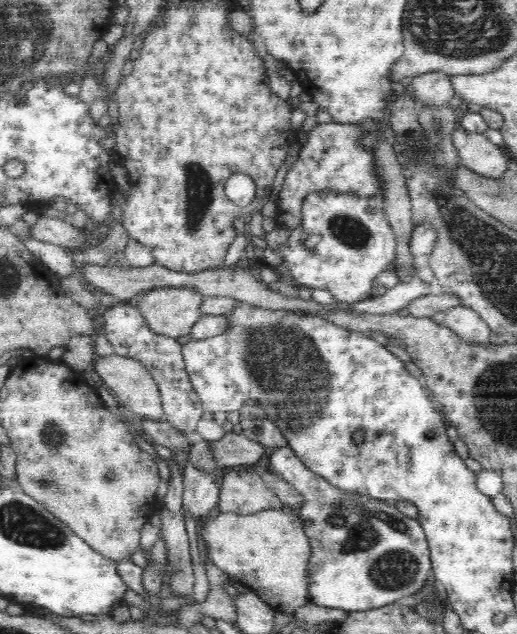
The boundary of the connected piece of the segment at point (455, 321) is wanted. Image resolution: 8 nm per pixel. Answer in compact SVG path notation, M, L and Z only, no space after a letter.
M456 305L445 310L442 324L464 339L464 342L487 346L492 333L488 324L471 308Z

